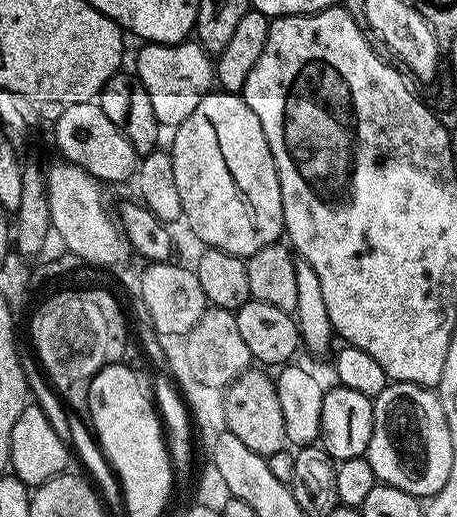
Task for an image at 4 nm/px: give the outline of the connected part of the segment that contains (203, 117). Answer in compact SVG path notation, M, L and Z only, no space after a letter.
M206 93L196 111L181 121L173 133L174 146L169 146L168 152L172 171L176 171L182 216L185 224L190 224L191 231L203 241L201 244L243 259L275 244L284 233L280 179L276 175L276 163L272 159L268 139L264 139L264 127L260 127L260 119L256 119L246 100L237 93Z

